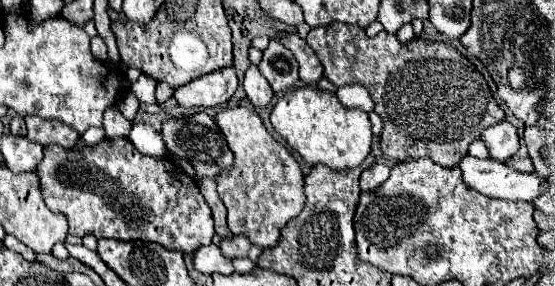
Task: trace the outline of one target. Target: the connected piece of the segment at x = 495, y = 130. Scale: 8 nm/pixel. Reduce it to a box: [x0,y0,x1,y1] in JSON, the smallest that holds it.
[481,121,519,163]

